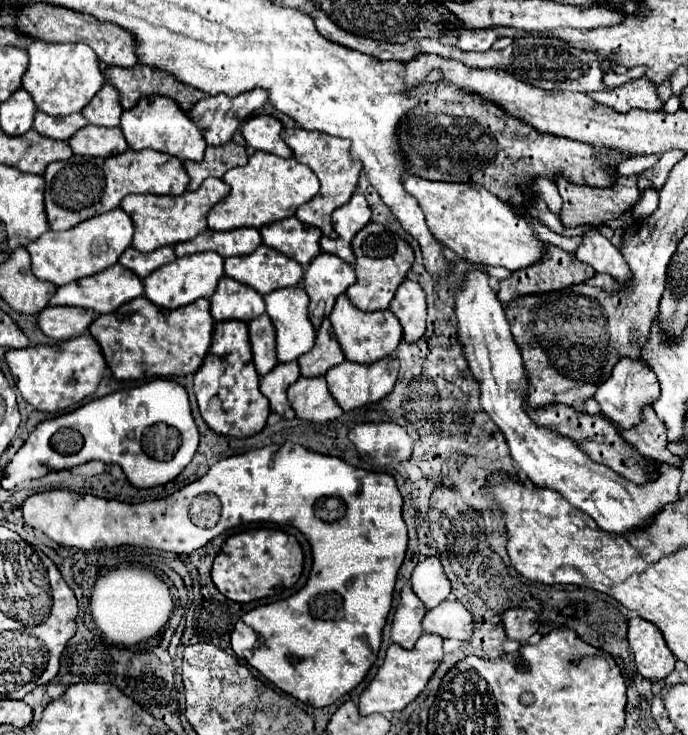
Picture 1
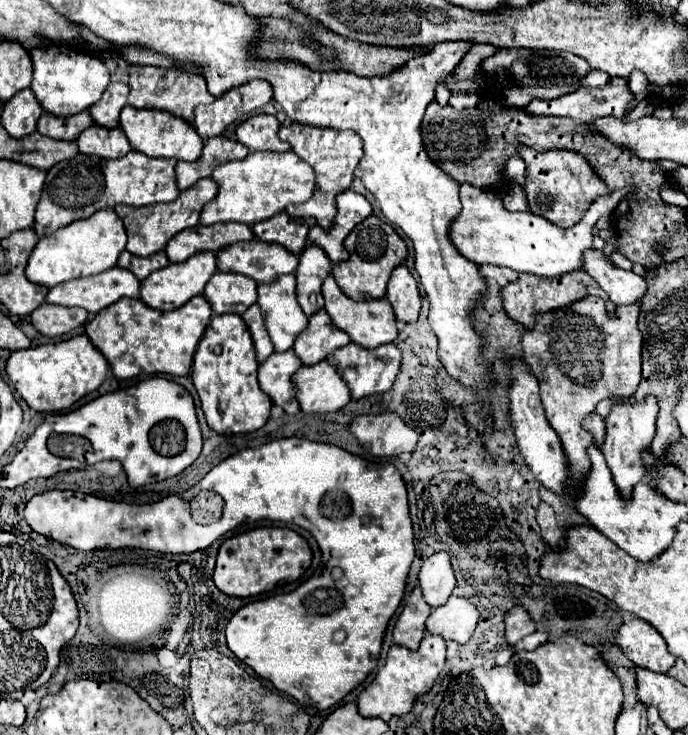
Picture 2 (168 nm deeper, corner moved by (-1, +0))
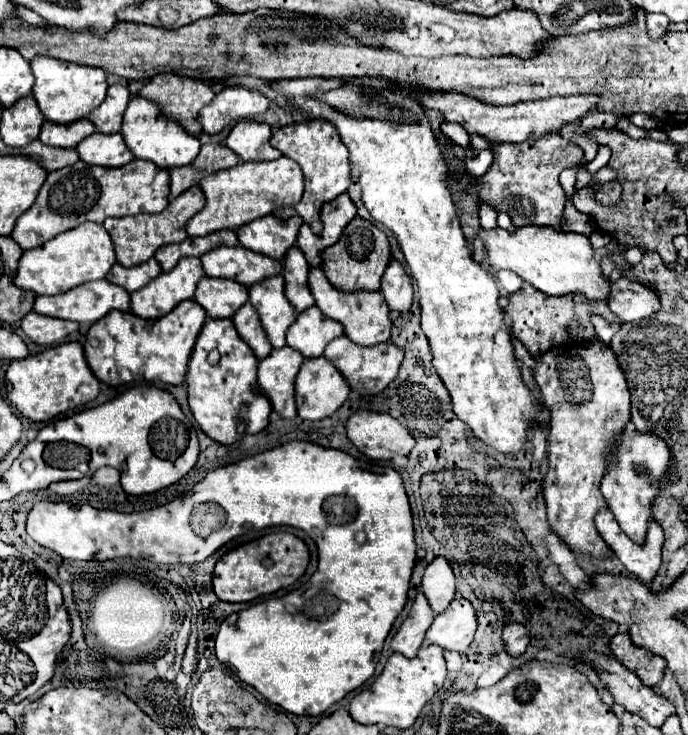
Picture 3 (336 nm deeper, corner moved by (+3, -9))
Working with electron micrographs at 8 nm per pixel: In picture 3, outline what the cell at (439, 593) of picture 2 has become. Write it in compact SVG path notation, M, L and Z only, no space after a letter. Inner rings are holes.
M436 556L426 566L426 572L422 578L422 588L424 588L424 594L426 594L434 614L444 612L448 608L448 604L454 600L454 592L456 592L454 582L456 582L454 572L444 556Z

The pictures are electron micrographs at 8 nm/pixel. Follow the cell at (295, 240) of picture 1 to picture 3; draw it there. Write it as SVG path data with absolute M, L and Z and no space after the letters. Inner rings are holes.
M268 214L252 220L250 224L240 226L236 230L236 236L244 248L270 256L274 260L282 260L284 252L290 246L294 246L300 224L302 224L300 216L282 220L274 214Z

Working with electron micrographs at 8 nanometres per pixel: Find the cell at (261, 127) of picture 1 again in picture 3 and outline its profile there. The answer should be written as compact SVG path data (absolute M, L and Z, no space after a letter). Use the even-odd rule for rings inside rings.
M240 120L228 134L226 146L234 150L244 162L276 160L282 156L270 146L270 126L252 120Z

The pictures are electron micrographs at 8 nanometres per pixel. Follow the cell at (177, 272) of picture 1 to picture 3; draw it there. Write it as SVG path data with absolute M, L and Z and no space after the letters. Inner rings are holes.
M184 258L170 272L162 272L144 288L130 294L132 314L156 320L168 314L176 304L194 296L196 284L204 276L200 258Z

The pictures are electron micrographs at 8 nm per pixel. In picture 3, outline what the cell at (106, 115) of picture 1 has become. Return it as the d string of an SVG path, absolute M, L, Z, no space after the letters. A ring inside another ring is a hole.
M112 84L108 88L104 104L100 104L100 108L92 110L88 114L88 118L92 120L92 124L96 124L96 130L102 132L102 134L120 132L122 116L124 116L124 110L126 110L128 102L130 102L128 88L120 86L120 84Z

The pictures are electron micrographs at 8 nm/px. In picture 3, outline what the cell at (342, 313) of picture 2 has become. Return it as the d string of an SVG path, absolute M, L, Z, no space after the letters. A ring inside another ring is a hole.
M310 268L308 284L310 284L310 290L312 290L314 298L316 298L316 306L320 306L320 310L328 318L334 318L334 320L342 322L344 334L352 342L356 342L360 346L372 346L372 344L380 344L380 342L390 340L390 328L392 328L390 308L388 308L388 304L386 304L386 300L384 300L380 290L376 290L376 292L368 292L368 290L340 292L338 288L334 288L328 282L328 278L322 272L322 268Z

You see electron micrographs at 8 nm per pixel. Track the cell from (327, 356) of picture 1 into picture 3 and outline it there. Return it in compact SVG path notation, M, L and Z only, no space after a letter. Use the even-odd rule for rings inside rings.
M318 306L306 308L298 314L294 324L288 328L286 342L290 348L302 352L304 358L322 356L326 344L344 334L344 328L336 320L328 320Z

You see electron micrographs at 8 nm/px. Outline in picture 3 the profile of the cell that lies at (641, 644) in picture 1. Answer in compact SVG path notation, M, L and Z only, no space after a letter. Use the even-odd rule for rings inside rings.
M626 632L616 634L610 640L610 652L646 686L656 686L664 676L664 660L660 660L658 656L648 656L648 652L640 652L640 648L632 646Z

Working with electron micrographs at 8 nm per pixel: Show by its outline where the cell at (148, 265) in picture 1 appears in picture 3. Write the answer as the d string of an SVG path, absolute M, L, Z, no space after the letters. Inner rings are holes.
M148 260L144 264L132 266L132 268L124 268L122 264L114 264L106 276L108 282L122 286L128 292L134 292L142 286L146 286L152 278L156 278L162 272L160 264L156 260Z

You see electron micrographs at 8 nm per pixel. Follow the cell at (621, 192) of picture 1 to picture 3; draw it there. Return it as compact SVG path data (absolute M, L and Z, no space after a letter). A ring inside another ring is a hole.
M560 132L528 138L522 144L492 144L494 162L488 172L480 178L472 176L468 170L456 170L448 174L448 180L464 186L458 194L474 194L478 204L488 204L496 212L506 212L516 228L520 226L550 226L560 230L562 212L566 204L566 194L558 182L558 176L566 168L574 168L584 158L584 150L560 136Z

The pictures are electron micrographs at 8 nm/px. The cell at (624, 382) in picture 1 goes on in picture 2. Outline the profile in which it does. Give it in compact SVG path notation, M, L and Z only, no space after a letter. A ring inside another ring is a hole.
M654 395L644 397L644 401L632 401L626 403L622 399L614 399L608 417L606 417L606 439L602 443L602 453L606 457L606 463L614 475L616 487L622 491L622 495L630 497L632 487L642 481L644 477L644 465L640 459L640 453L650 447L652 435L656 433L656 415L658 415L658 401Z

